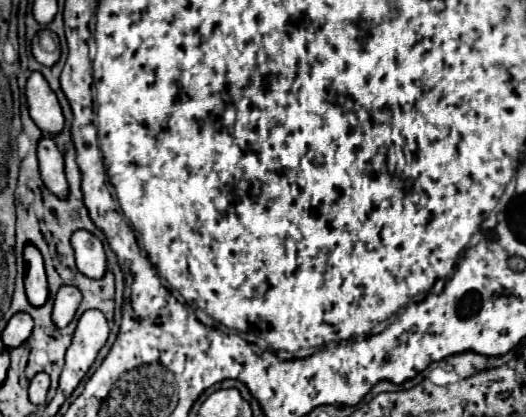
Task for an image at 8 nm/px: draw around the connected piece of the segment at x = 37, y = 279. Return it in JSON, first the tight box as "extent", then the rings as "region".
{"extent":[23,243,47,307],"region":[[[27,243],[25,251],[23,251],[23,259],[27,263],[27,273],[25,273],[25,293],[27,299],[31,301],[31,305],[39,307],[47,301],[47,277],[45,277],[45,269],[43,269],[43,257],[39,255],[37,247],[31,247],[31,243]]]}

